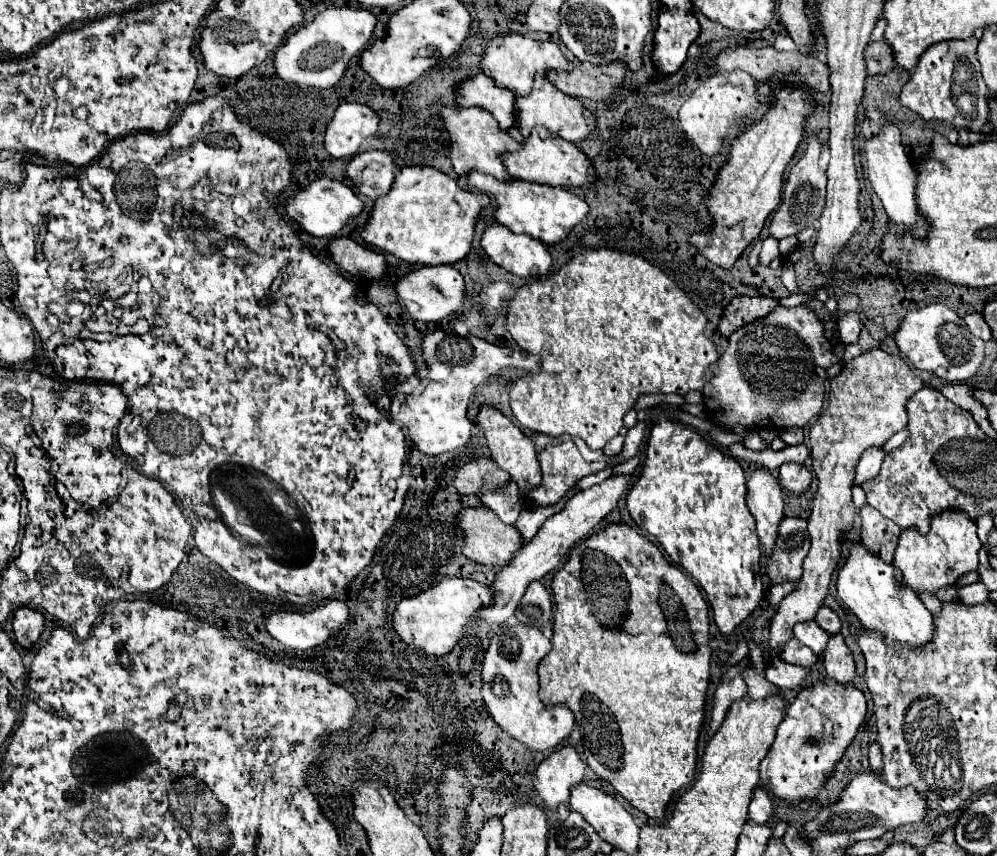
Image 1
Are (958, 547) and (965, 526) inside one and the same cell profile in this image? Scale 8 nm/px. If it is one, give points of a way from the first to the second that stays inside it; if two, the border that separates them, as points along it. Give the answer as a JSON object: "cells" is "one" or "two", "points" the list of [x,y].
{"cells":"one","points":[[959,538]]}

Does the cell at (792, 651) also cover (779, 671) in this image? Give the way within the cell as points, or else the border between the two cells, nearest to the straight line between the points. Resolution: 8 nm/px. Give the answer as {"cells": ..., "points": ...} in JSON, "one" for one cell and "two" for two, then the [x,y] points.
{"cells":"two","points":[[780,655],[780,657],[789,664],[796,664],[799,666],[810,668]]}

